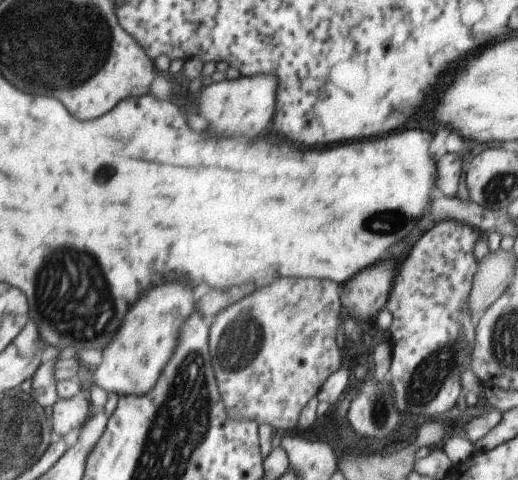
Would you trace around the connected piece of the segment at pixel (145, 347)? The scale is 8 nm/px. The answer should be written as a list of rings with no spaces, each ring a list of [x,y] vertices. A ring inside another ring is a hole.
[[[167,283],[149,289],[149,295],[143,295],[135,305],[133,311],[129,311],[129,319],[125,319],[125,327],[120,327],[112,341],[102,351],[102,363],[94,367],[93,383],[105,389],[107,393],[117,395],[139,395],[148,394],[152,391],[161,377],[165,365],[173,357],[173,351],[179,341],[179,331],[185,319],[193,313],[193,291],[183,283]]]

